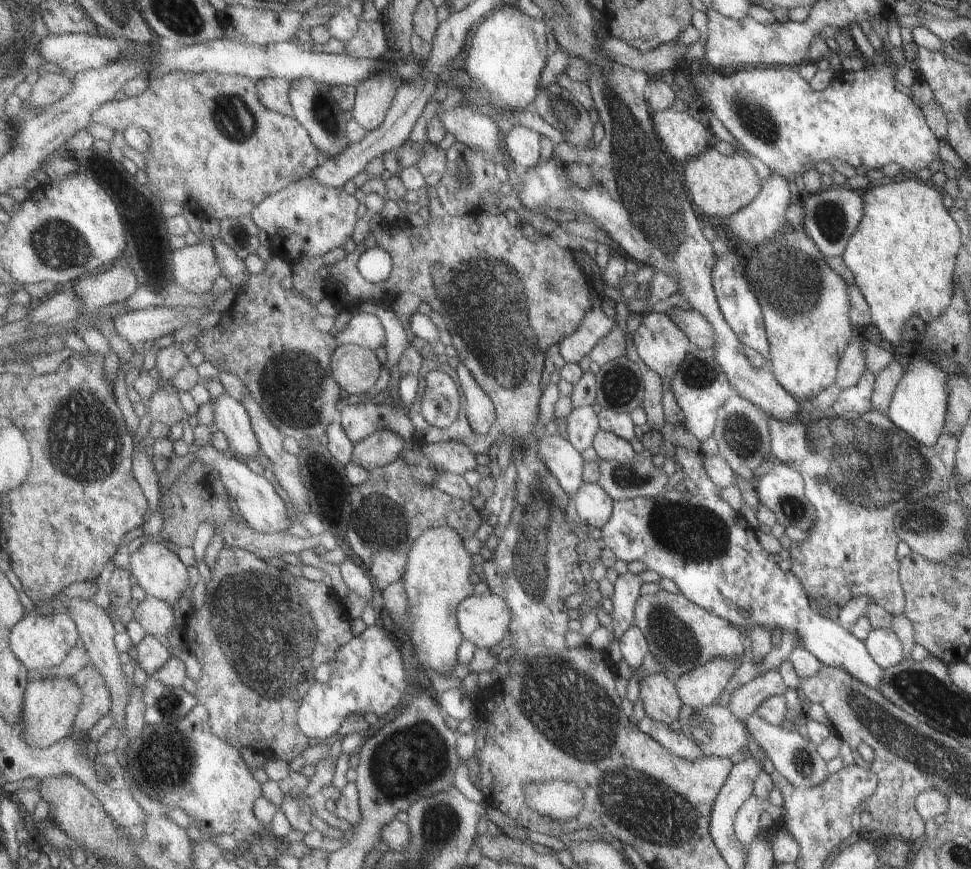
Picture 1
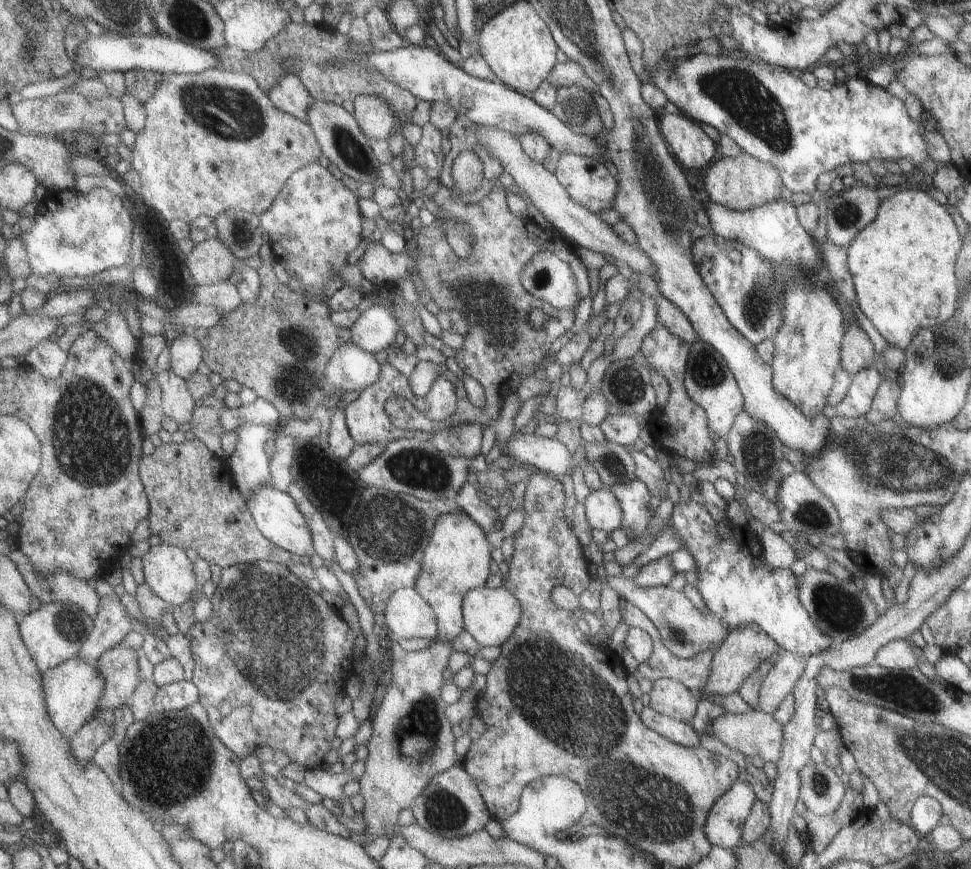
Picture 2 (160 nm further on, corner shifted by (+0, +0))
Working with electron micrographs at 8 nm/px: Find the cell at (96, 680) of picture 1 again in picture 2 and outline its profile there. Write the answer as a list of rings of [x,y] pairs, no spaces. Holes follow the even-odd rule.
[[[119,644],[101,655],[97,664],[101,674],[105,677],[106,687],[104,695],[101,697],[99,710],[114,708],[112,710],[115,711],[127,704],[128,700],[132,698],[133,693],[143,682],[139,676],[139,662],[137,662],[137,658],[141,655],[140,650],[133,650],[133,648],[123,644]]]

